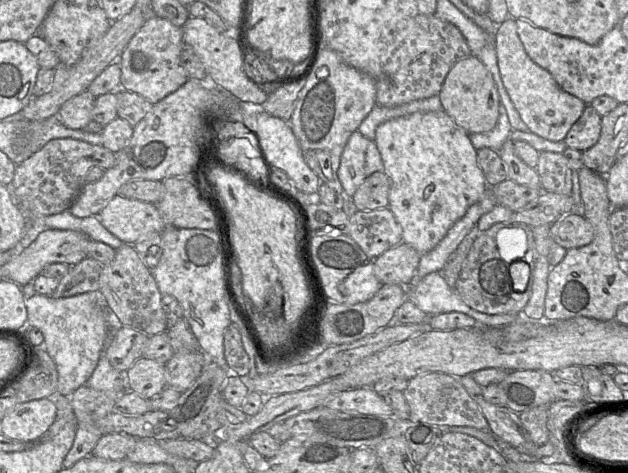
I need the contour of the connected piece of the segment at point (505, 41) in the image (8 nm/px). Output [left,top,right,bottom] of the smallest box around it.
[493,16,587,141]

